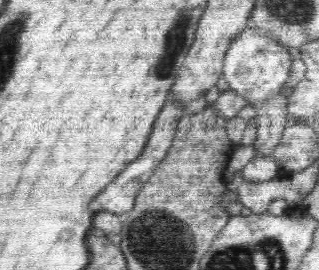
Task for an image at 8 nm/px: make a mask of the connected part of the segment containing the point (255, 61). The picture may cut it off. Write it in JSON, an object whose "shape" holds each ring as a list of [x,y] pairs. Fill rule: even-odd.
{"shape":[[[254,27],[239,32],[230,43],[224,55],[222,72],[230,89],[244,97],[248,105],[253,106],[281,93],[281,89],[286,87],[285,83],[289,79],[291,65],[293,65],[293,58],[289,54],[288,47]]]}

